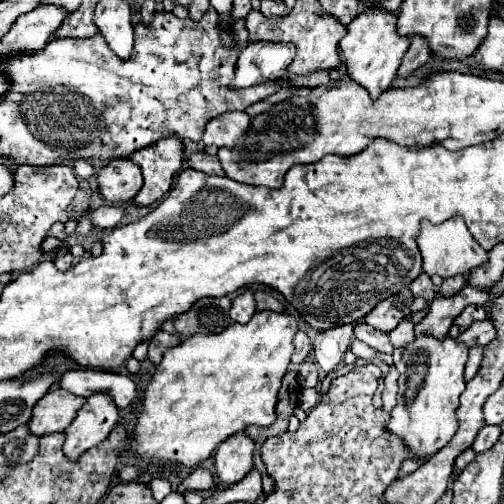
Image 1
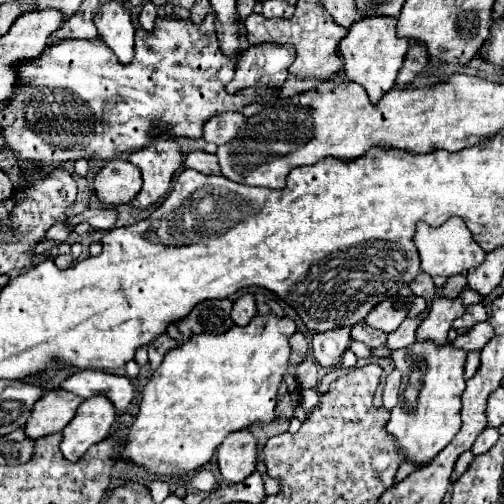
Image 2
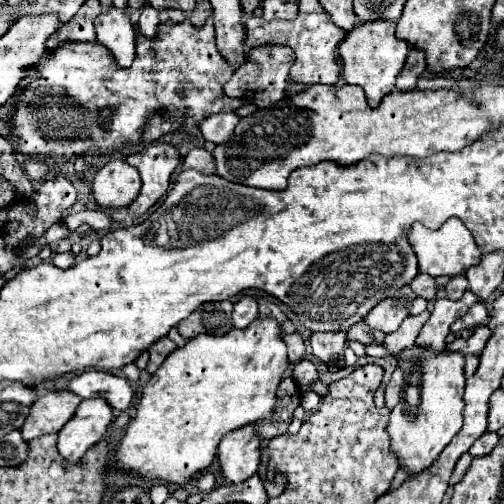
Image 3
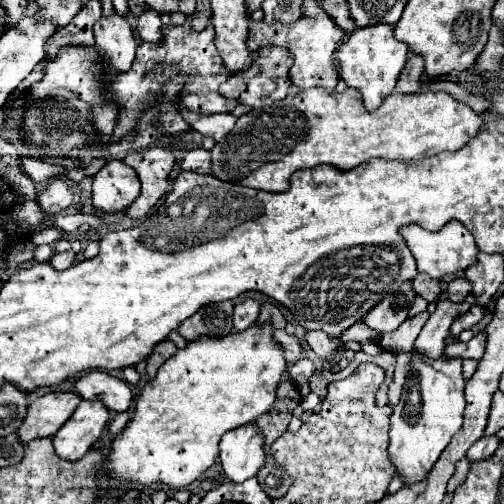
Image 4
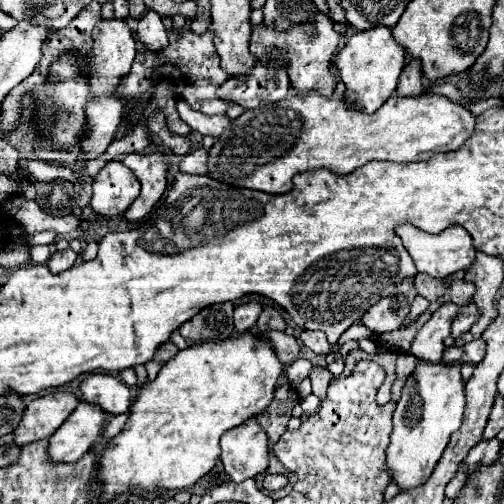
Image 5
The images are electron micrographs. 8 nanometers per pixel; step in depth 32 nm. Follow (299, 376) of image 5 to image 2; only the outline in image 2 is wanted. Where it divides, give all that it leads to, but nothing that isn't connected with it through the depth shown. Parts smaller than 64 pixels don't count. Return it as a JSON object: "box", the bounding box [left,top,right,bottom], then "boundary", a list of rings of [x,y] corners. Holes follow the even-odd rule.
{"box":[296,360,318,388],"boundary":[[[304,360],[296,366],[296,382],[302,388],[314,388],[318,382],[318,366],[312,360]]]}

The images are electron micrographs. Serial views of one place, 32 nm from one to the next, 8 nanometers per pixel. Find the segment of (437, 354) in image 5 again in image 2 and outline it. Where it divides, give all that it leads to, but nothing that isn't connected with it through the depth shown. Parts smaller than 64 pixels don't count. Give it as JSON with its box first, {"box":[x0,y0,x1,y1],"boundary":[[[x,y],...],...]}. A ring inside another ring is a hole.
{"box":[418,288,484,346],"boundary":[[[466,288],[460,298],[436,298],[432,302],[432,310],[430,310],[430,316],[422,322],[422,326],[418,328],[418,340],[420,342],[434,342],[436,346],[442,346],[446,344],[446,336],[448,336],[448,330],[452,326],[452,322],[456,318],[460,318],[466,308],[470,304],[480,304],[484,298],[476,292],[472,292],[470,288]]]}

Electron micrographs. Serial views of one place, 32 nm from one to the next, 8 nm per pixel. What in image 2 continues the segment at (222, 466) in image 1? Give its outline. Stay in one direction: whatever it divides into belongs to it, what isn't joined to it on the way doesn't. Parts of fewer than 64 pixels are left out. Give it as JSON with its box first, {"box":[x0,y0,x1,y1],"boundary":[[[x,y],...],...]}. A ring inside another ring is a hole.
{"box":[216,428,258,482],"boundary":[[[244,428],[240,432],[228,434],[220,448],[216,450],[216,456],[224,482],[242,482],[256,470],[258,442],[254,434],[248,428]]]}

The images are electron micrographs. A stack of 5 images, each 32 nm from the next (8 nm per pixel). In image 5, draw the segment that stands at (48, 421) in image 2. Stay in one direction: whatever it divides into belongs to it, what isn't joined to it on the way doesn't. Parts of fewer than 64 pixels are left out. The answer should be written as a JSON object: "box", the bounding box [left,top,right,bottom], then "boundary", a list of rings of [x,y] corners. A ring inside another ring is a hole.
{"box":[14,392,78,446],"boundary":[[[52,392],[30,400],[20,424],[14,430],[14,444],[26,446],[36,440],[44,440],[72,414],[78,400],[70,392]]]}

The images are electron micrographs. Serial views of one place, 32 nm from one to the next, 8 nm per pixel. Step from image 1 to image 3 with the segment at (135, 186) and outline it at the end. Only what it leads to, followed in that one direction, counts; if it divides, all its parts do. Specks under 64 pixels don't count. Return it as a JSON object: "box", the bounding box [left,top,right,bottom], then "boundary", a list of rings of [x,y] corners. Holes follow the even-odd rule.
{"box":[92,158,140,208],"boundary":[[[118,158],[104,164],[92,180],[92,194],[100,208],[130,206],[138,192],[140,176],[136,168],[130,168],[130,164]]]}

